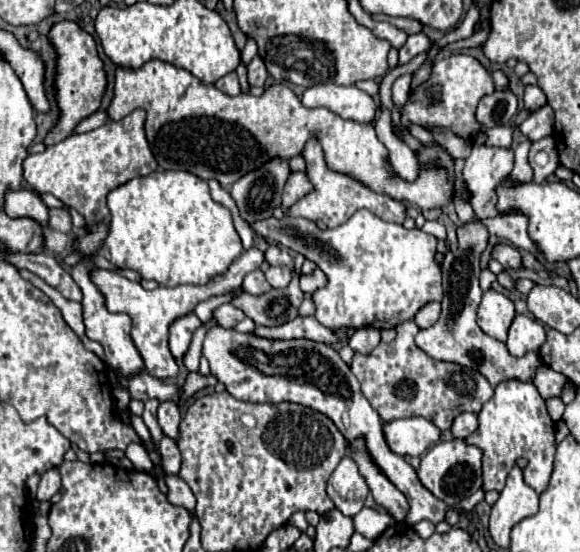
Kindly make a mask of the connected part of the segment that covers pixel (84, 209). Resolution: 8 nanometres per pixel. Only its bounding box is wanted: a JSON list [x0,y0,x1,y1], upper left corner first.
[24,109,158,223]

